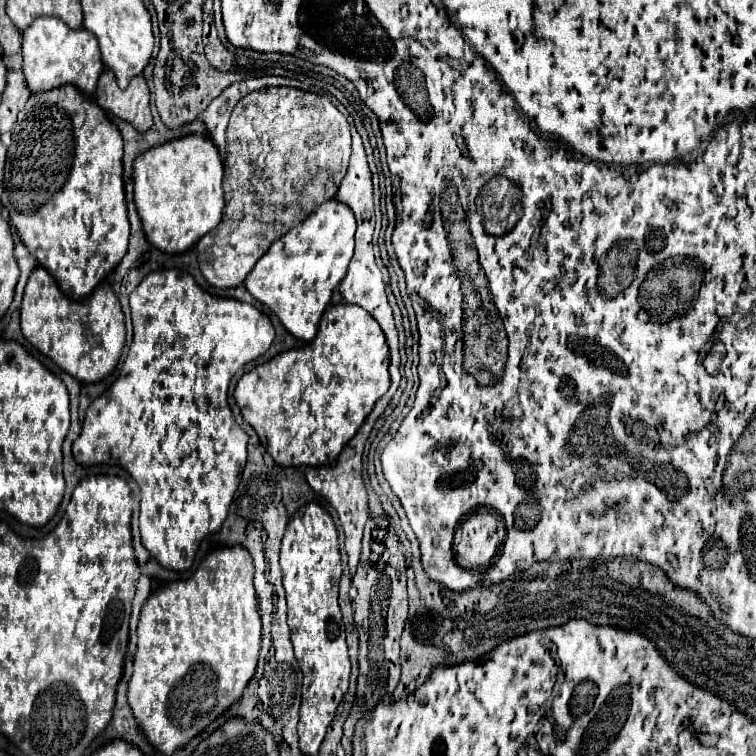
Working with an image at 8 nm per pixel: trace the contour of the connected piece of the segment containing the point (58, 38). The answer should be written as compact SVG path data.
M36 18L22 34L22 56L26 84L32 92L48 92L64 84L74 84L80 92L92 96L104 70L96 36L84 28L72 30L60 18Z

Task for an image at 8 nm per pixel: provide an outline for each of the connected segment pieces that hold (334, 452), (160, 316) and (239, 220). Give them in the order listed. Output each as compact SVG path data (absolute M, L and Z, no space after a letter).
M336 304L326 308L316 338L304 348L288 350L246 372L236 388L234 400L242 410L242 418L256 430L268 454L280 466L330 466L342 448L364 424L376 400L390 386L390 350L378 322L360 306Z
M182 270L148 274L130 294L130 308L134 342L126 356L126 380L116 380L108 392L90 404L72 452L74 460L82 466L116 464L132 476L140 486L140 530L144 548L160 566L188 570L204 536L220 530L248 456L248 434L236 424L228 408L228 384L244 364L256 360L270 348L274 326L256 306L210 296Z
M274 86L250 92L232 110L226 128L224 162L224 216L222 222L196 244L198 266L204 278L216 288L236 288L270 248L270 244L314 214L322 202L332 200L346 174L350 158L350 128L340 110L324 96Z

